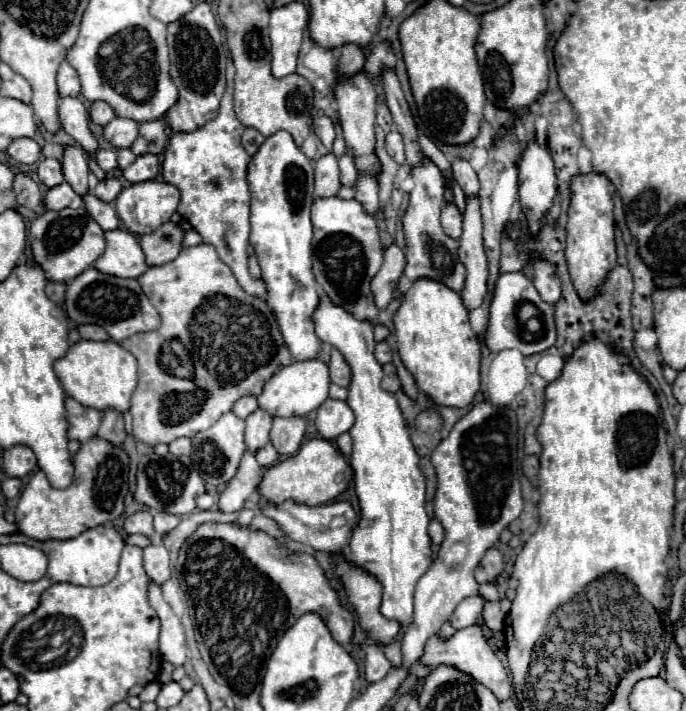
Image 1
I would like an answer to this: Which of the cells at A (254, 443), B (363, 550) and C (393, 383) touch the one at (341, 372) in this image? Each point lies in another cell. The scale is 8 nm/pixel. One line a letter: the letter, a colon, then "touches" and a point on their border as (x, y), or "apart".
A: apart
B: touches (346, 362)
C: apart

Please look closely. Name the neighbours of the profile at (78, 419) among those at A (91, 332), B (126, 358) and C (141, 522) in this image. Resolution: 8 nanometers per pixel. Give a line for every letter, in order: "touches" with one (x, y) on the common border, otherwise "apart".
A: apart
B: touches (83, 404)
C: apart

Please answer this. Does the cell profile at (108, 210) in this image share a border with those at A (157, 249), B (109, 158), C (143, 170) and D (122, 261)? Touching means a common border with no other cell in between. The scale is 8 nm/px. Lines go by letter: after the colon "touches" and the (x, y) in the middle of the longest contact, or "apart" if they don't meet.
A: apart
B: apart
C: apart
D: touches (113, 229)

